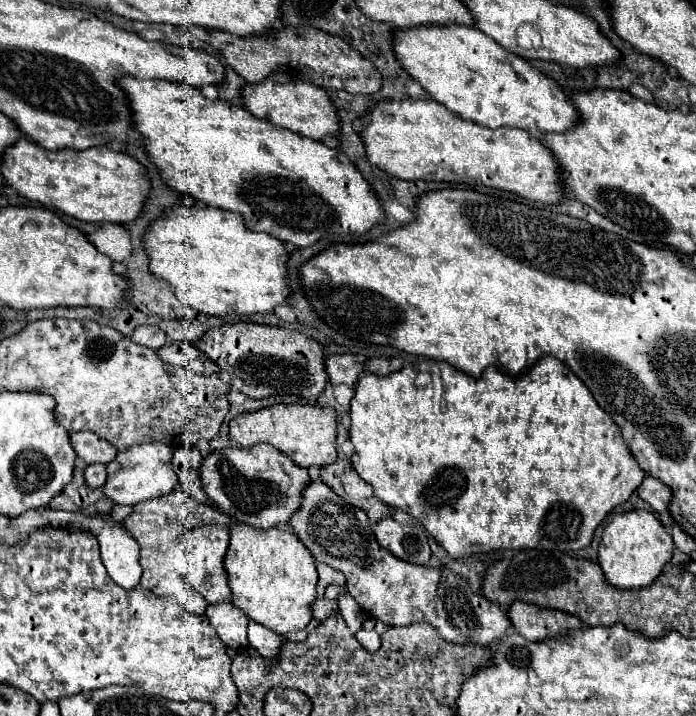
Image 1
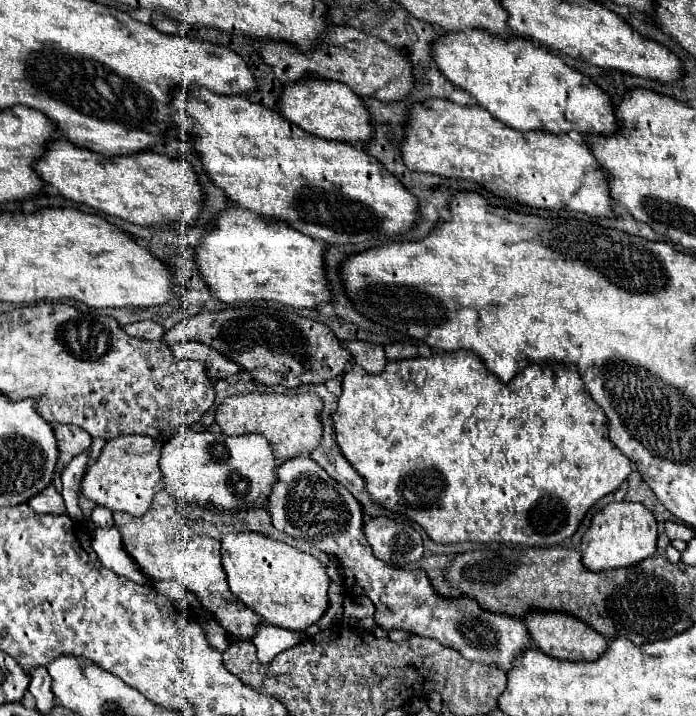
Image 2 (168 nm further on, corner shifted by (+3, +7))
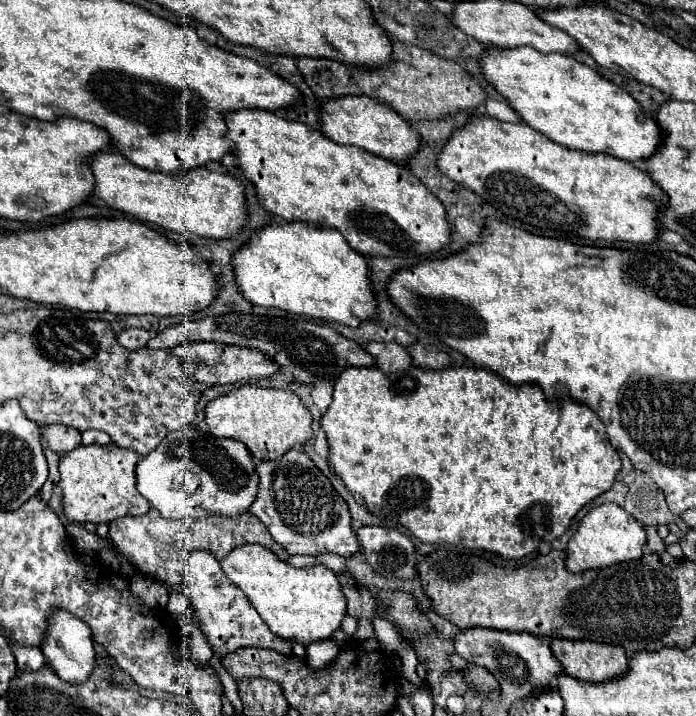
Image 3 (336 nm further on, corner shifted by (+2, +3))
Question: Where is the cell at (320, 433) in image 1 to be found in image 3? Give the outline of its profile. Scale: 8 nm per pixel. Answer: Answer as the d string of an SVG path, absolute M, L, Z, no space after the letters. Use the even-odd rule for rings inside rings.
M241 386L225 396L209 402L205 410L209 432L217 438L233 438L243 442L257 462L279 460L289 448L301 448L311 440L311 412L301 398L287 390Z

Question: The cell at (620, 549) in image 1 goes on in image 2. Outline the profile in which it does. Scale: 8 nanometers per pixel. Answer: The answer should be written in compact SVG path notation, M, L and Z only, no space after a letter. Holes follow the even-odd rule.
M610 502L592 516L592 524L582 536L582 564L586 564L586 568L594 572L636 564L656 552L656 538L656 518L648 508L638 502Z

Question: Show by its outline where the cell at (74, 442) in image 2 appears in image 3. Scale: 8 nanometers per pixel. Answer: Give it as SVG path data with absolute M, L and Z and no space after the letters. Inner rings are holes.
M45 426L43 428L43 440L45 444L57 452L59 456L75 450L81 444L81 432L75 428L67 428L67 426Z

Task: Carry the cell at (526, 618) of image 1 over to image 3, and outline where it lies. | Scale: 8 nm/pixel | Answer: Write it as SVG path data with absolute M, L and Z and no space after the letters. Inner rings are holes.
M551 638L551 652L563 670L579 680L611 680L611 676L621 676L627 670L623 648L613 644Z

